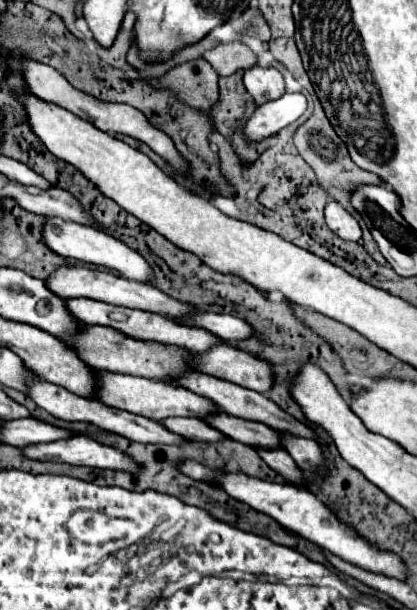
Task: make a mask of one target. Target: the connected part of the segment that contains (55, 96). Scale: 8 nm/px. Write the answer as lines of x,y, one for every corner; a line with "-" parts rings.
27,59
21,61
21,77
27,81
27,91
35,93
37,97
43,97
45,101
51,101
51,103
57,103
61,107
65,107
67,111
75,113
77,117
85,119
85,121
91,121
91,125
95,125
97,129
101,131
107,131
107,133
125,133
125,135
131,135
143,143
147,143
155,153
159,153
161,157
167,157
167,161
171,161
179,171
185,171
187,165
183,163
183,159
179,159
179,153
175,153
175,147
171,145
171,139
149,125
149,121
139,115
139,111
131,105
121,105
121,103
103,103
103,101
97,101
93,99
91,95
85,95
81,91
77,91
59,71
55,71
51,65
45,65
45,63
39,63
39,61
33,61
33,59

